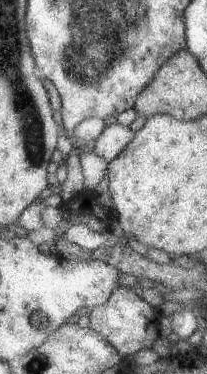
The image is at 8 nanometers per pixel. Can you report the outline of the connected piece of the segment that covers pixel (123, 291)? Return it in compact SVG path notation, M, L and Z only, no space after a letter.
M118 287L108 302L89 308L89 310L92 330L102 334L124 357L128 354L136 354L142 348L151 349L156 338L160 337L158 333L158 310L131 287Z

